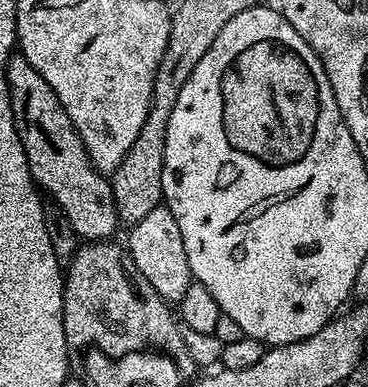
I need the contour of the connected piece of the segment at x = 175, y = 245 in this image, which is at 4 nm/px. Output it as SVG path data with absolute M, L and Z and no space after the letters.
M166 205L152 208L144 220L140 220L134 226L129 227L130 246L128 253L130 259L136 264L140 276L156 288L156 292L168 304L178 303L188 292L192 281L192 275L188 268L188 252L184 252L184 236L180 236L180 228L176 225L176 216Z

